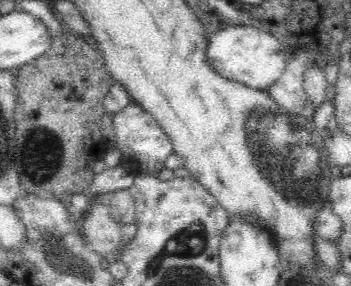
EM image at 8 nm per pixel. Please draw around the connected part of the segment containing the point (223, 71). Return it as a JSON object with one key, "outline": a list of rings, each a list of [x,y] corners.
{"outline":[[[227,26],[208,36],[206,54],[210,66],[224,78],[264,91],[282,76],[290,50],[272,34],[253,26]]]}

